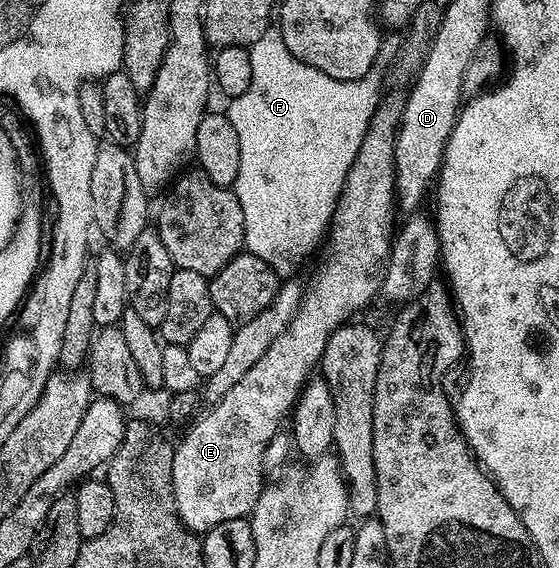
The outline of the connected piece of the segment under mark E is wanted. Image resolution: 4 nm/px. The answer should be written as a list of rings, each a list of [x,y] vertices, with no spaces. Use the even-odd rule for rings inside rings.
[[[387,103],[380,104],[374,115],[371,117],[369,127],[365,131],[365,135],[361,139],[361,147],[357,147],[357,159],[353,159],[353,167],[349,167],[349,175],[343,184],[343,190],[339,196],[339,205],[335,209],[335,216],[331,218],[329,226],[329,237],[335,240],[335,250],[331,253],[331,258],[320,267],[315,273],[315,278],[311,281],[311,286],[306,286],[303,302],[297,311],[297,315],[293,315],[293,323],[289,323],[289,327],[281,335],[277,335],[277,339],[273,339],[273,347],[269,347],[269,351],[265,351],[265,355],[261,355],[261,359],[257,359],[257,363],[253,367],[249,367],[249,371],[245,371],[245,376],[241,379],[241,383],[237,383],[225,394],[221,400],[214,402],[210,406],[211,410],[188,431],[183,437],[183,442],[174,446],[175,454],[173,455],[173,469],[171,479],[171,489],[175,492],[175,510],[179,512],[179,517],[184,525],[196,535],[202,535],[207,530],[217,527],[217,523],[225,523],[229,519],[237,519],[238,517],[246,518],[251,512],[251,508],[257,503],[259,492],[265,487],[265,470],[263,468],[263,460],[265,459],[265,447],[269,447],[269,443],[284,428],[283,420],[292,416],[295,403],[299,394],[303,392],[303,386],[307,384],[312,376],[311,368],[318,366],[323,360],[323,352],[325,351],[325,343],[331,337],[331,332],[339,328],[340,325],[346,325],[352,320],[354,313],[359,313],[371,300],[379,297],[379,289],[383,285],[383,280],[387,274],[387,256],[391,254],[391,242],[397,232],[397,221],[395,223],[395,213],[397,202],[395,199],[395,140],[399,134],[399,123],[401,113],[398,108],[395,109]]]

